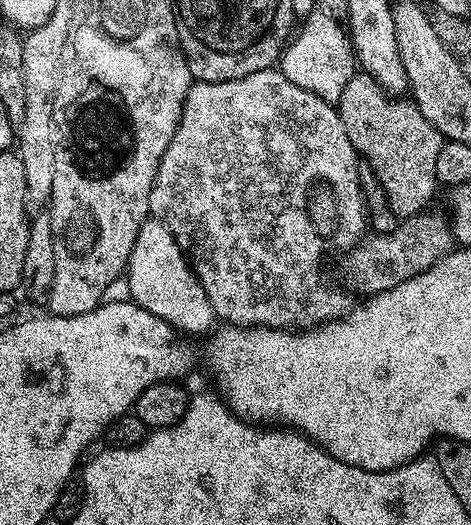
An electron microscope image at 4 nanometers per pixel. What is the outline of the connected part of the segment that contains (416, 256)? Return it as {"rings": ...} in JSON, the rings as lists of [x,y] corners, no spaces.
{"rings":[[[422,212],[413,214],[410,218],[402,218],[390,234],[377,234],[374,238],[366,237],[348,251],[348,289],[353,292],[358,290],[361,296],[378,294],[395,288],[395,284],[403,284],[427,272],[427,268],[431,268],[440,258],[447,256],[455,246],[450,219],[444,213],[443,215],[429,213]]]}

